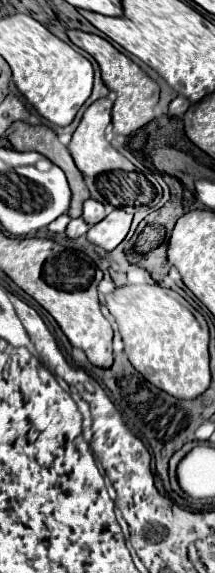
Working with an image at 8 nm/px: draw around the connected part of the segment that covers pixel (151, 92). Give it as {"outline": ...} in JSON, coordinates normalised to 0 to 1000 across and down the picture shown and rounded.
{"outline":[[[321,52],[312,63],[349,80],[386,84],[395,91],[414,91],[451,105],[488,150],[544,164],[544,175],[535,175],[526,192],[516,192],[526,230],[535,234],[619,234],[628,227],[647,227],[656,220],[702,213],[712,202],[721,202],[712,188],[740,175],[730,143],[702,140],[628,108],[591,105],[591,98],[572,91],[553,91],[535,80],[516,80],[488,66],[460,66],[442,59],[405,59],[405,56],[377,56],[377,52]]]}

